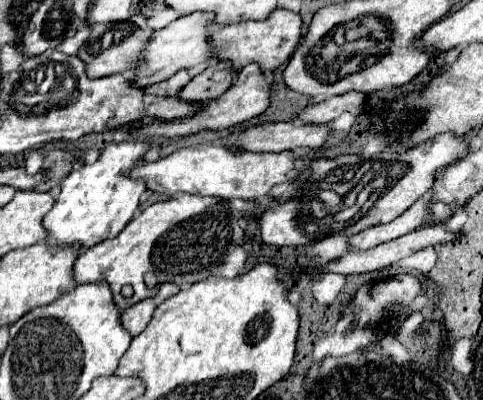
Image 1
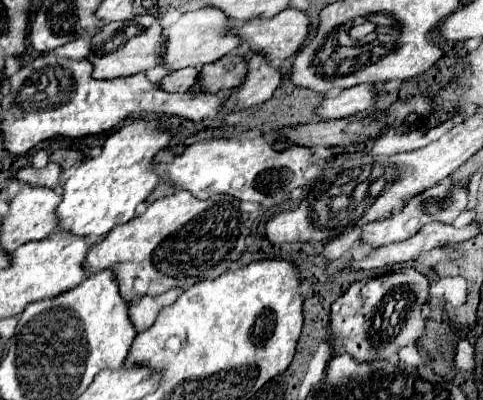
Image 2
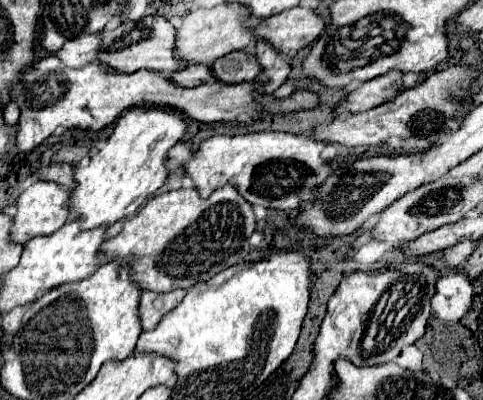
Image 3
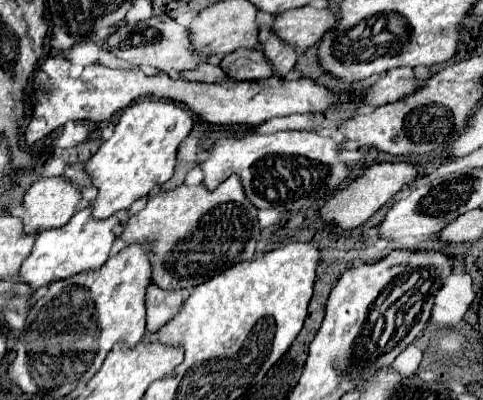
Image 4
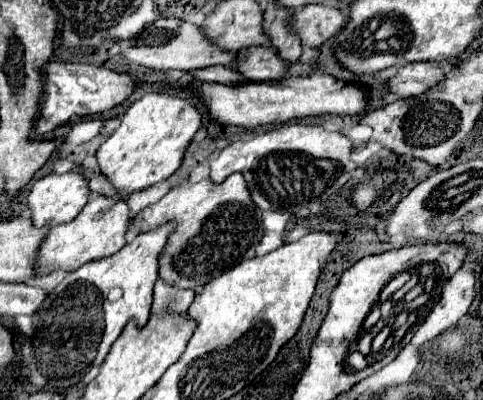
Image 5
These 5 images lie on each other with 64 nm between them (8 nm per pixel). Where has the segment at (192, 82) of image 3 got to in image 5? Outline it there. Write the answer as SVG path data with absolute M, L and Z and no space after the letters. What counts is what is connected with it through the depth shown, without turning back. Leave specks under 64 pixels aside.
M208 66L202 70L194 70L192 76L198 82L218 82L218 84L242 84L244 76L232 72L228 66Z

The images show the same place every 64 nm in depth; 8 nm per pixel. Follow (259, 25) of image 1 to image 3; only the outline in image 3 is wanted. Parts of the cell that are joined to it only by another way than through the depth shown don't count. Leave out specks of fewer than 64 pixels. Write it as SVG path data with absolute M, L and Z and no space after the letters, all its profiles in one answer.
M296 6L266 18L266 26L254 28L254 36L268 40L284 54L296 54L314 44L324 28L326 22L316 10Z

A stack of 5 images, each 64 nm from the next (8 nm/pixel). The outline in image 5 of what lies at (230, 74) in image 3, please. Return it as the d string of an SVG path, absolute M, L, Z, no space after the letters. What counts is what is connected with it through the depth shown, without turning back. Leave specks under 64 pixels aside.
M252 46L238 52L238 62L232 64L232 68L250 82L268 82L284 78L290 70L290 64L284 64L274 48Z

